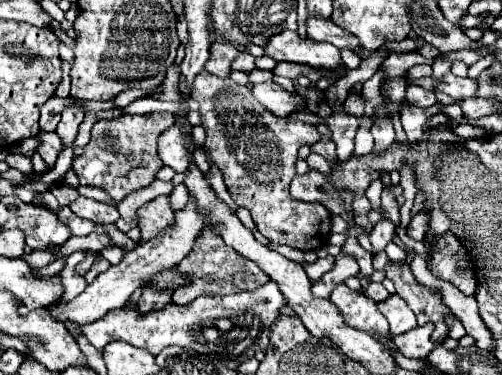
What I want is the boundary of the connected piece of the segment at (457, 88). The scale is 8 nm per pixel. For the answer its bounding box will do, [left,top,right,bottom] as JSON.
[433,73,477,99]

